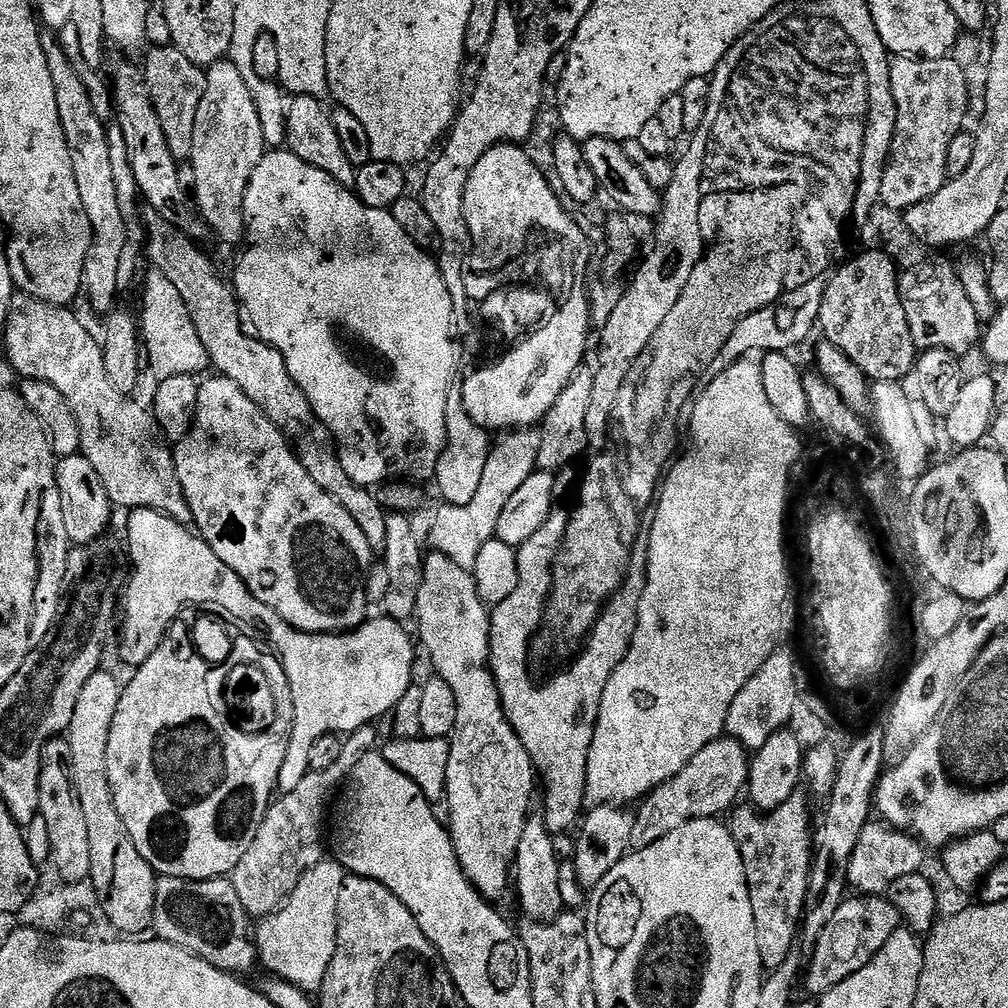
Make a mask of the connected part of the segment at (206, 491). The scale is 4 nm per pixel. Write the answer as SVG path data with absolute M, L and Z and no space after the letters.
M215 379L203 381L198 419L188 437L177 443L174 448L178 478L182 482L182 490L186 494L186 500L192 510L194 524L199 535L203 536L204 541L211 546L214 554L218 554L218 558L222 558L222 562L226 562L226 566L230 566L230 570L234 570L234 574L238 574L242 578L246 587L263 604L270 606L270 610L274 610L285 622L297 628L298 631L339 634L359 628L370 616L368 613L368 575L372 572L372 544L368 541L363 526L359 524L361 521L353 513L345 510L327 490L318 486L318 482L314 482L314 478L310 478L310 474L304 469L300 459L296 457L289 437L281 432L280 427L268 417L268 413L263 408L258 407L246 395L242 386L238 386L233 380Z

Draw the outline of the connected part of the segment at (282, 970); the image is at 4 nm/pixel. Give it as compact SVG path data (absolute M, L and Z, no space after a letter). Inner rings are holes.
M322 862L307 872L287 904L275 916L267 917L254 936L259 959L272 971L269 973L290 981L309 994L323 989L328 968L336 959L340 890L344 886L346 872L339 863L328 863Z

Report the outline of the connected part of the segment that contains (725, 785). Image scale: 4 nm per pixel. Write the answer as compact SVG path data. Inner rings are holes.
M721 738L707 744L703 751L699 752L694 759L687 764L684 769L677 774L673 780L667 780L661 784L655 792L647 797L646 805L652 813L648 816L648 821L644 824L644 829L640 832L641 845L653 844L666 834L686 826L691 820L710 820L723 817L723 812L731 813L737 807L740 795L745 795L746 789L750 784L750 752L739 740L731 738Z

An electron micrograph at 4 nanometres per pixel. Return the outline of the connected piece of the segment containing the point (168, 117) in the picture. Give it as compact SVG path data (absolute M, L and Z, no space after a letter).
M153 47L151 51L152 57L148 60L146 78L150 83L150 91L164 132L167 134L168 144L176 157L191 157L194 152L194 141L198 136L198 121L202 116L204 95L208 89L205 69L195 64L181 48Z

